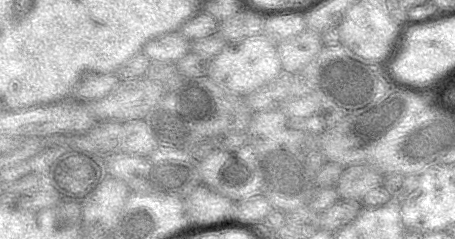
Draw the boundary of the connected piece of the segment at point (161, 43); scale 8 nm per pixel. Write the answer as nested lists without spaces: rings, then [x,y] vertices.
[[[179,31],[149,40],[142,52],[151,60],[176,62],[190,52],[191,41]]]

